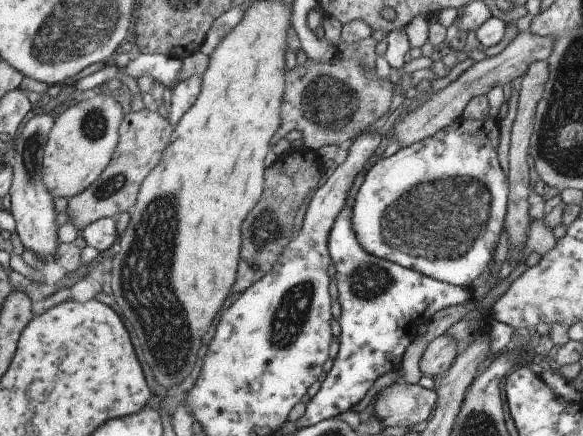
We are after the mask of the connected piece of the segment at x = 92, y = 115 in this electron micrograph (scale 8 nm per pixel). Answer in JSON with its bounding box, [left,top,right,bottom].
[41,94,122,199]

